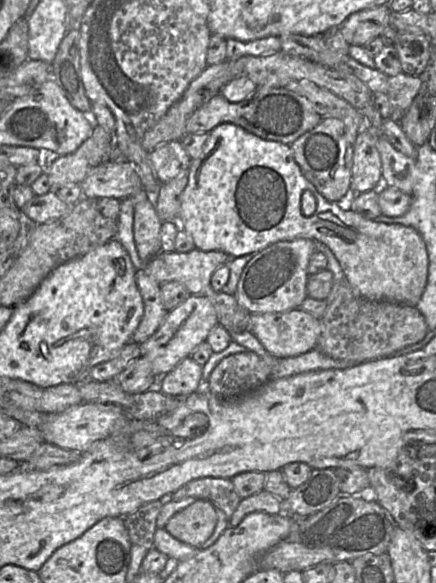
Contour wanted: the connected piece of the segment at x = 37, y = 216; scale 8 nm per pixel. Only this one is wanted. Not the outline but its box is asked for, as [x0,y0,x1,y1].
[20,191,71,224]

